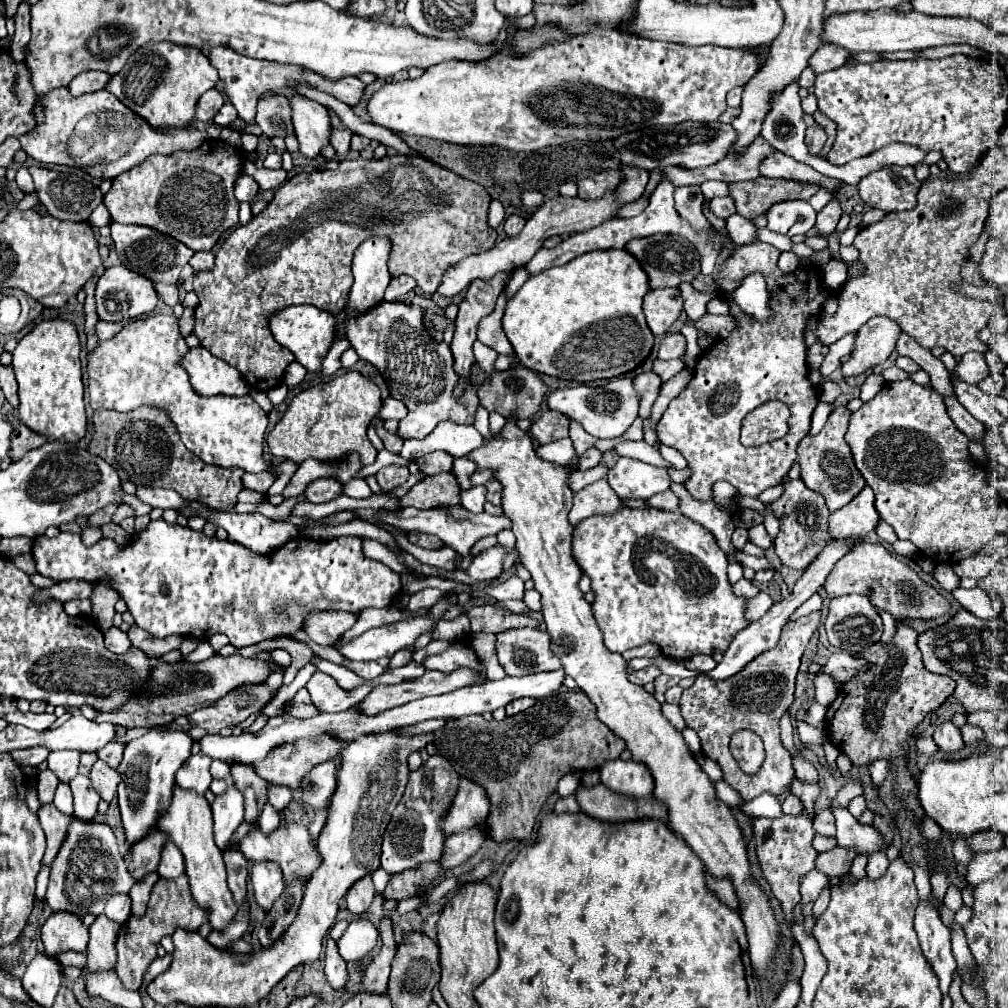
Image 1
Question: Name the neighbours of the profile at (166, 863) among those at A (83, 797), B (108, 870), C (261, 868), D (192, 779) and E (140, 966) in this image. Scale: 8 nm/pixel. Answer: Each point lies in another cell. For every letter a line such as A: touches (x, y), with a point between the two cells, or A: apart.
A: apart
B: apart
C: apart
D: apart
E: touches (166, 879)

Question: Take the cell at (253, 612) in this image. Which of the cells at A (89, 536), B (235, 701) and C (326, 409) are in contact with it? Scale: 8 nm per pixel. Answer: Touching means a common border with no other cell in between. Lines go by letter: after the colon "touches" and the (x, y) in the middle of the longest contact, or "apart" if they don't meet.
A: touches (89, 545)
B: apart
C: apart

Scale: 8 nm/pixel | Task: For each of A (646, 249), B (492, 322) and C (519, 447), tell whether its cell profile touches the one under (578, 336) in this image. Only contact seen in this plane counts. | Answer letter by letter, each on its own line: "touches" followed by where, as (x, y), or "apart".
A: touches (640, 266)
B: touches (504, 331)
C: apart

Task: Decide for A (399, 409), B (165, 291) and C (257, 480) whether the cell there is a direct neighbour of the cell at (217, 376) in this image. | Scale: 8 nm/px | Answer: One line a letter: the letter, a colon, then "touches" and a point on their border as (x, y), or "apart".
A: apart
B: apart
C: apart

